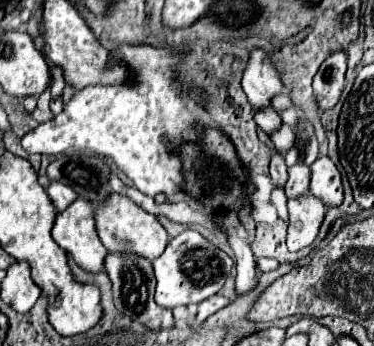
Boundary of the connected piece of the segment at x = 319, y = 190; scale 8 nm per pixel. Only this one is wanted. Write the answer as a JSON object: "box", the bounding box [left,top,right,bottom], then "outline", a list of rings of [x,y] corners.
{"box":[311,157,343,205],"outline":[[[319,157],[311,165],[311,193],[319,197],[325,205],[341,205],[343,201],[343,185],[341,173],[329,157]]]}

